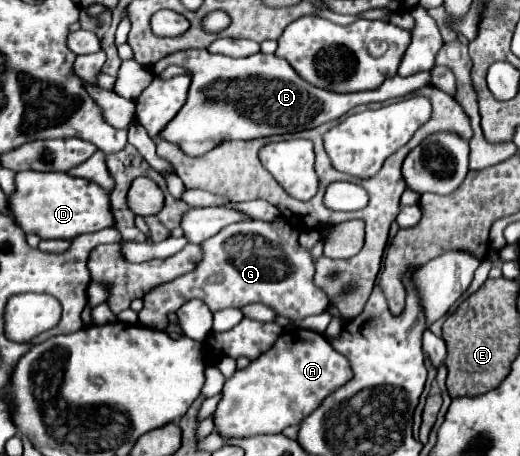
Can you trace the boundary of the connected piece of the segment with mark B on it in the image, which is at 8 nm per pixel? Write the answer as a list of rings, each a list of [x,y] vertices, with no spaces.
[[[182,50],[162,58],[152,66],[152,72],[160,75],[166,66],[184,66],[192,72],[192,84],[188,102],[176,114],[176,118],[162,130],[162,138],[180,146],[188,156],[202,156],[224,140],[252,140],[274,134],[310,130],[330,120],[338,120],[358,104],[384,102],[390,98],[406,96],[428,84],[430,72],[418,72],[402,78],[392,76],[382,86],[370,92],[328,92],[312,86],[298,76],[298,72],[282,58],[274,54],[254,54],[248,58],[228,58],[222,54],[210,54],[206,50]]]

